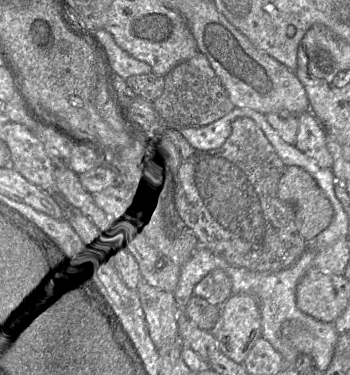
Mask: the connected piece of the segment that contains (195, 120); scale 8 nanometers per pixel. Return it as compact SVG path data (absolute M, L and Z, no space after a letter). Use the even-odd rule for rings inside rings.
M200 52L175 66L164 79L163 92L152 103L167 127L180 129L205 126L219 120L235 108L208 59Z

